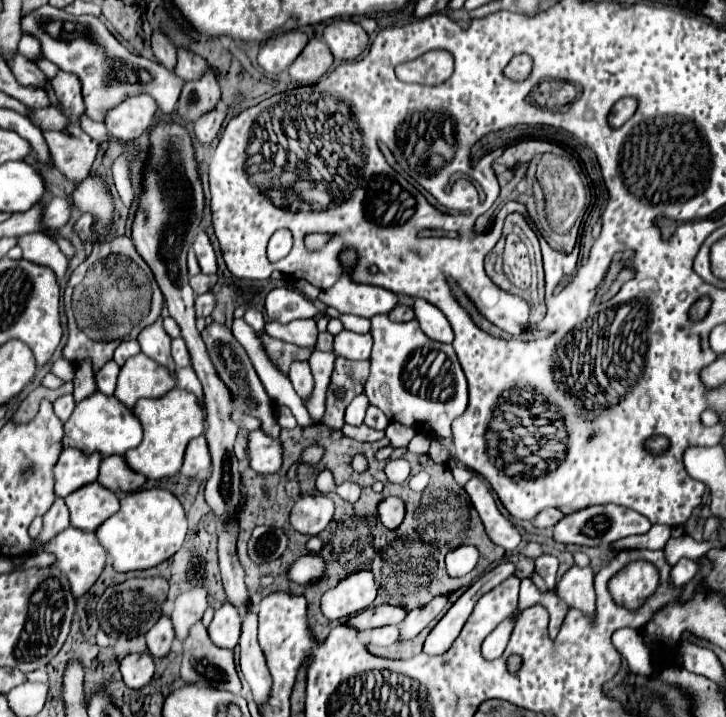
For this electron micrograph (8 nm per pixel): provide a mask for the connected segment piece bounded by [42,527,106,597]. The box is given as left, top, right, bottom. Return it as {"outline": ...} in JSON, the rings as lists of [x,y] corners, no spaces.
{"outline":[[[68,527],[42,545],[44,553],[56,557],[56,565],[66,573],[72,593],[84,595],[104,569],[106,551],[94,533]]]}

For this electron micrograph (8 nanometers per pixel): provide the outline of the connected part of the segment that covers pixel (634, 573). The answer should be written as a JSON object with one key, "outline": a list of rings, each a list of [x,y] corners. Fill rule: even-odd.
{"outline":[[[632,561],[608,581],[608,589],[616,605],[636,611],[654,595],[658,583],[658,569],[654,569],[652,563]]]}

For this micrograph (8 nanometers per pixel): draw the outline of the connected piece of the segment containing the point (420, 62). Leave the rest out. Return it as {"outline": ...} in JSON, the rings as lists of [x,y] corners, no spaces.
{"outline":[[[446,50],[428,51],[414,61],[396,67],[398,79],[420,85],[440,85],[453,73],[454,59]]]}

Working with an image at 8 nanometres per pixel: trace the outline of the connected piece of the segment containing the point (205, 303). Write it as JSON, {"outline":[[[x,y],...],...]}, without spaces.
{"outline":[[[206,291],[206,295],[196,297],[196,315],[198,317],[210,317],[214,307],[216,307],[216,297],[212,291]]]}

